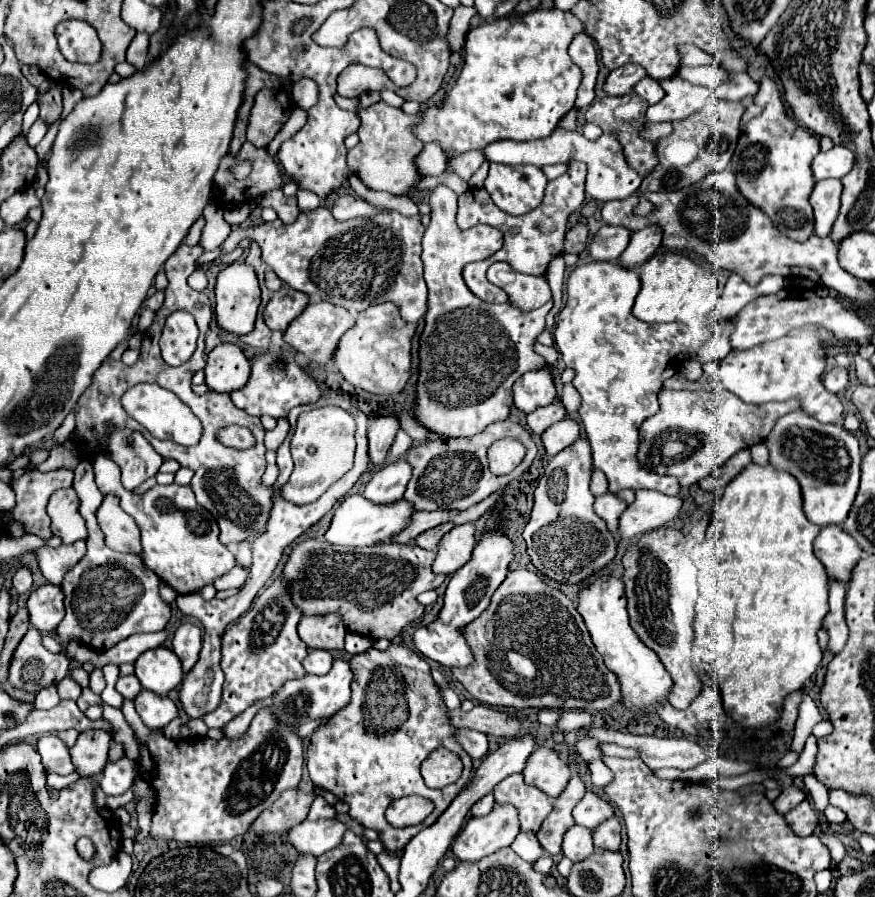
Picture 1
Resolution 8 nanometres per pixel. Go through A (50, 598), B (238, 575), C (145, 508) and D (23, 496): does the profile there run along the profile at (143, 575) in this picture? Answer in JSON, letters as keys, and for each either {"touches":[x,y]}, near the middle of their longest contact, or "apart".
{"A":{"touches":[63,605]},"B":"apart","C":{"touches":[93,477]},"D":{"touches":[72,479]}}

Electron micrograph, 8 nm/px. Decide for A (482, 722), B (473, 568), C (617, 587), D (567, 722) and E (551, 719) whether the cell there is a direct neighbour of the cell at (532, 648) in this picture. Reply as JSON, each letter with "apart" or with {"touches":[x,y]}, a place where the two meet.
{"A":{"touches":[486,705]},"B":{"touches":[473,620]},"C":{"touches":[600,653]},"D":{"touches":[578,709]},"E":{"touches":[550,708]}}

